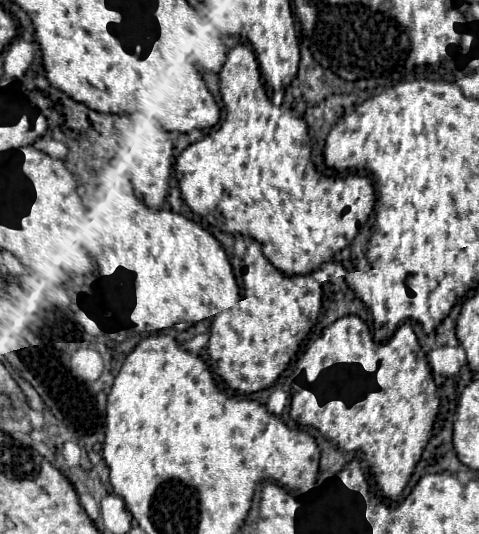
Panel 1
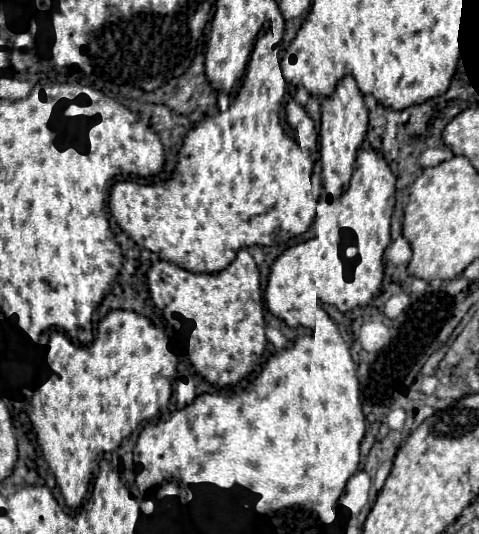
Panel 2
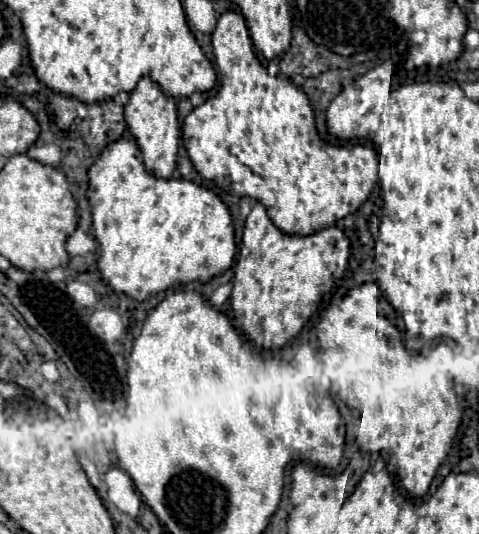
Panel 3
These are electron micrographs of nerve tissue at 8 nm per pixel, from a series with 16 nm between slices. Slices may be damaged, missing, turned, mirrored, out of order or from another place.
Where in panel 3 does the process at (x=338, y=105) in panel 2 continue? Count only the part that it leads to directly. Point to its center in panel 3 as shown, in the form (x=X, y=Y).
(x=151, y=115)

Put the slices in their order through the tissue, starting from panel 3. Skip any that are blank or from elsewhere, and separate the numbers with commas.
3, 2, 1

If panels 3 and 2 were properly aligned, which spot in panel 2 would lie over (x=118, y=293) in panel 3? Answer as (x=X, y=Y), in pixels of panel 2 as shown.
(x=363, y=304)

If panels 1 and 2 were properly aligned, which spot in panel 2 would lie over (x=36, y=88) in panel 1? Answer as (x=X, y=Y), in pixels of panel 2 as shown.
(x=459, y=97)

